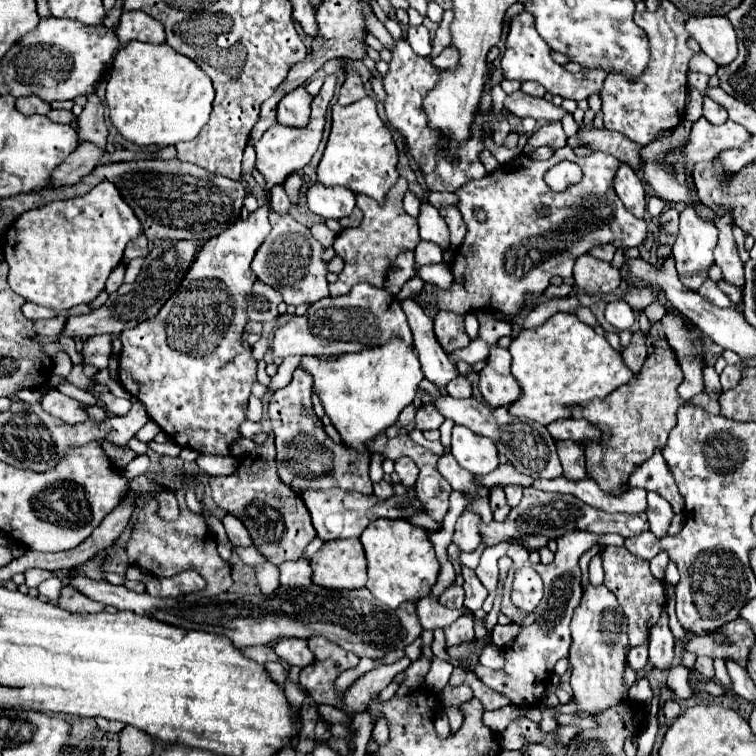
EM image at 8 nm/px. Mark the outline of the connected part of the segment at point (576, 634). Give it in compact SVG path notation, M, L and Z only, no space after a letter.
M588 583L582 591L582 599L572 615L572 645L570 645L570 665L572 665L572 691L574 697L568 705L562 707L546 707L542 711L540 729L552 731L552 717L556 713L574 713L574 711L586 711L590 715L596 715L598 711L612 707L614 703L620 703L628 697L628 691L622 683L622 671L626 665L624 647L628 645L626 635L626 617L622 615L622 607L616 601L614 593L610 593L604 585L592 585Z

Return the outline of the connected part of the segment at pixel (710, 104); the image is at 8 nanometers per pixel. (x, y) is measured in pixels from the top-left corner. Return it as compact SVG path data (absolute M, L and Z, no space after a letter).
M704 97L704 117L712 125L722 125L728 119L726 111L722 111L722 107L718 107L718 103L714 103L710 97Z

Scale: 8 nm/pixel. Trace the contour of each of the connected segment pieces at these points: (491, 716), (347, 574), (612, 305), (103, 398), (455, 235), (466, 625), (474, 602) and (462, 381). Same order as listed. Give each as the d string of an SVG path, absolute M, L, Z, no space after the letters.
M507 705L495 711L485 711L483 714L483 723L492 731L499 734L514 720L521 716L521 707L516 705Z
M360 539L326 541L312 557L312 581L328 589L358 589L366 585L366 557Z
M610 301L606 305L606 321L618 331L624 331L624 329L632 329L636 319L632 307L626 307L626 303L622 301Z
M93 388L89 389L89 392L112 413L112 415L126 415L126 411L130 411L130 407L132 407L132 403L130 403L130 399L118 399L118 397L114 397L112 393L96 393Z
M444 207L444 209L440 209L440 215L444 217L444 221L450 229L450 243L452 243L450 249L456 251L462 245L464 235L466 235L466 225L462 221L462 215L460 215L458 207Z
M472 613L462 615L452 625L444 627L444 637L446 637L446 649L452 645L474 641L474 615Z
M462 567L462 577L464 577L464 591L466 591L466 599L464 599L464 607L468 607L470 611L478 611L488 595L486 587L480 583L480 579L476 577L476 573L468 567Z
M458 377L454 379L454 383L448 383L448 393L452 397L460 397L460 399L466 399L466 397L472 397L472 383L468 381L468 377Z

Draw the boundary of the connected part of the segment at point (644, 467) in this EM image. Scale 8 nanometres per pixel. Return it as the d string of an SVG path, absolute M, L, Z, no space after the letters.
M656 451L650 461L642 463L630 475L628 487L630 489L632 487L646 487L646 491L658 493L660 497L664 497L672 505L674 513L682 513L682 509L684 509L682 495L674 483L674 477L670 475L670 469L666 469L666 461L664 461L660 451Z

